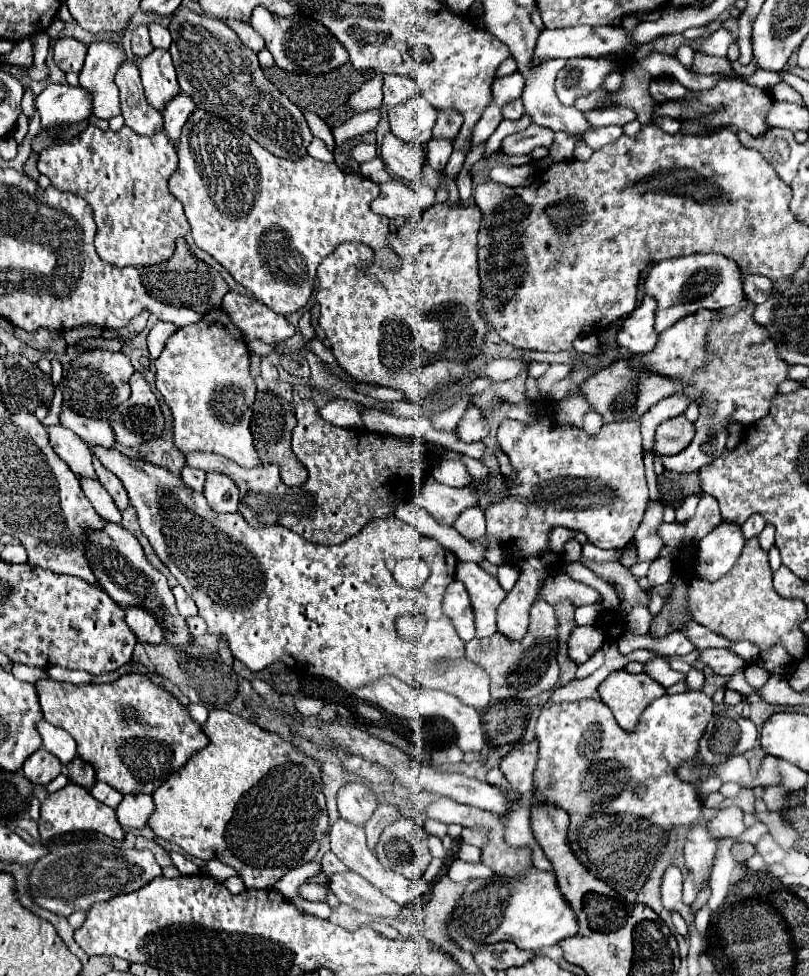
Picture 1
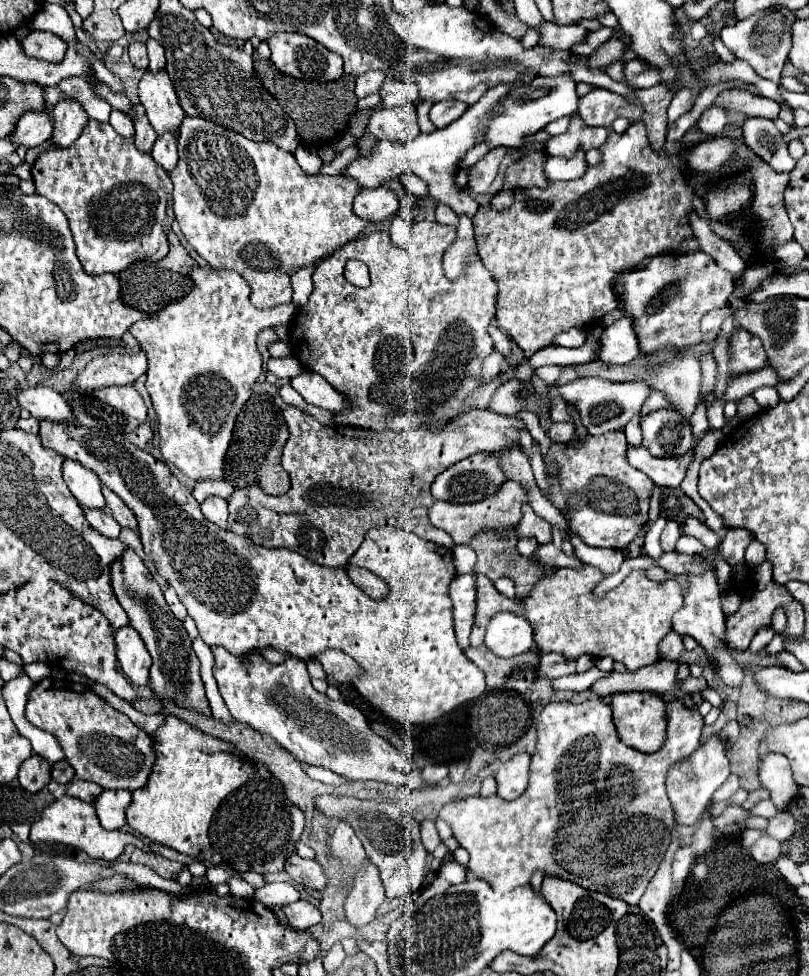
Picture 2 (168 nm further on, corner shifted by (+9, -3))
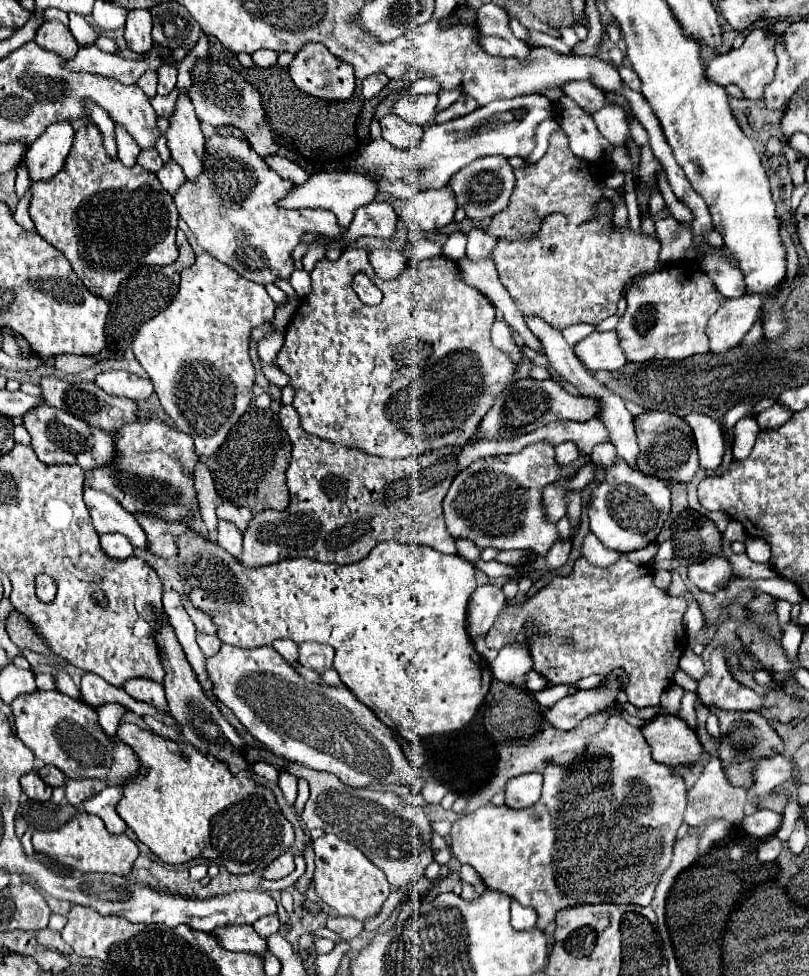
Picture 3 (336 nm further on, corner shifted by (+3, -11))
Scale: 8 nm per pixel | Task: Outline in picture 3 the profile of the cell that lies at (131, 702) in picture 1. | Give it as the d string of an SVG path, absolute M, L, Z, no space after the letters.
M58 690L34 692L30 696L16 698L12 704L18 738L34 752L44 764L56 766L70 780L96 778L108 786L124 788L128 782L140 776L142 764L138 756L118 740L118 736L106 736L98 724L96 708L82 700L74 700Z

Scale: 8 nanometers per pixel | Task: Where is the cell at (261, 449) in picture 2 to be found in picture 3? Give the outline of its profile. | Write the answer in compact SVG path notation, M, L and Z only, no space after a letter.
M250 406L250 410L230 430L220 450L210 458L202 458L202 462L212 472L220 498L236 502L238 506L246 506L250 512L260 512L262 508L286 510L290 496L284 472L290 464L290 452L292 442L286 430L278 424L278 416Z

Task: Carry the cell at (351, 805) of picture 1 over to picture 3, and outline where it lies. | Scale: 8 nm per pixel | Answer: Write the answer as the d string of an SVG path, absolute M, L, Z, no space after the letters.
M326 834L318 840L314 840L314 886L316 894L332 906L340 916L352 916L352 918L370 918L374 916L384 900L390 894L390 884L380 868L376 868L356 846L352 846L346 840L340 840L334 834Z

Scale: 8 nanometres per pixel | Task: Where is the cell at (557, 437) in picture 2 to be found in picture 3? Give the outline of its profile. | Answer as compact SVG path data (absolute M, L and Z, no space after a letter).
M562 442L556 446L558 464L570 464L576 458L578 458L578 448L574 448L574 442Z

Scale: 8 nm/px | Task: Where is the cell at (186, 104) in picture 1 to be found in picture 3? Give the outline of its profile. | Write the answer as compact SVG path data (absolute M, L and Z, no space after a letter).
M170 160L168 164L164 164L164 166L156 172L156 176L158 176L158 180L162 182L162 186L164 186L170 194L174 194L174 192L186 182L186 176L184 176L182 168L178 168L178 164L174 164L174 160Z

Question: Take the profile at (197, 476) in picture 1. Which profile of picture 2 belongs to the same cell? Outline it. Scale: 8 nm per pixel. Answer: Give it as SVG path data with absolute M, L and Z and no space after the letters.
M204 480L204 482L196 482L192 494L198 502L202 502L210 496L220 496L220 498L228 500L232 496L232 492L234 492L234 486L228 484L226 480Z

